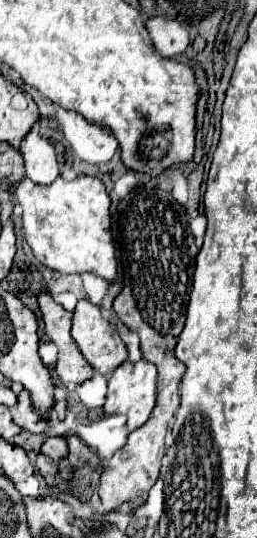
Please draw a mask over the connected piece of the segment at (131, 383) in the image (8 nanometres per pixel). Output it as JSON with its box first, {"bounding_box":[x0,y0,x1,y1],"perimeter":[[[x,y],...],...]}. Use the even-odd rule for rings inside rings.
{"bounding_box":[102,360,156,432],"perimeter":[[[146,360],[124,362],[122,366],[118,366],[112,372],[112,376],[108,380],[106,404],[102,408],[104,414],[124,414],[128,418],[126,426],[132,432],[150,418],[154,404],[156,404],[156,368],[150,362],[146,362]]]}

